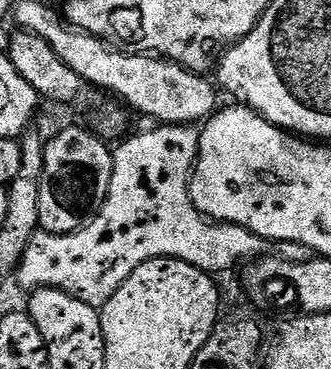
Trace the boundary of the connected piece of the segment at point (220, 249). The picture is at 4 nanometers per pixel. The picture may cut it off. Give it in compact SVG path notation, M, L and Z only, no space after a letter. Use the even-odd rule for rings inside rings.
M194 124L165 125L151 127L148 133L139 133L136 137L128 136L123 146L113 153L113 179L109 183L109 191L105 203L98 213L75 233L35 234L29 243L17 270L17 278L27 291L40 287L60 289L81 303L101 307L133 275L141 263L149 259L172 257L185 263L193 263L201 271L212 275L220 275L226 269L234 267L238 261L251 263L260 257L285 259L289 263L305 263L313 256L305 243L289 243L288 241L270 241L256 233L250 233L240 225L230 225L224 221L213 221L197 211L191 202L191 171L195 168L195 159L199 156L200 130Z

